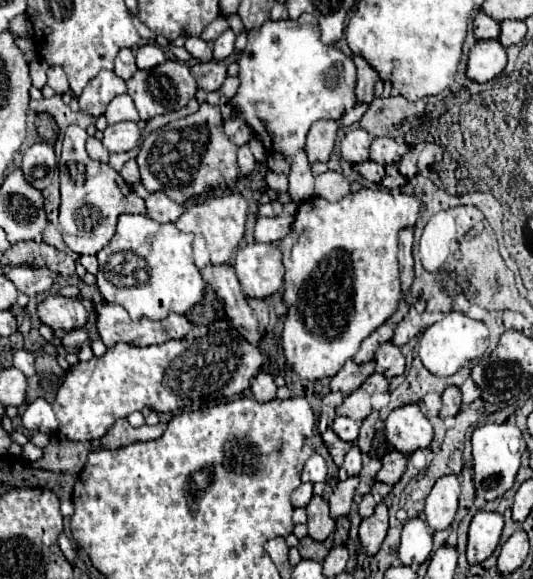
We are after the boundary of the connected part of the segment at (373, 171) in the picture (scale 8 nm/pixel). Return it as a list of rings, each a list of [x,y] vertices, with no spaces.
[[[374,161],[358,163],[354,165],[354,171],[358,171],[366,181],[372,181],[372,183],[380,183],[380,179],[384,177],[384,165],[378,165]]]

